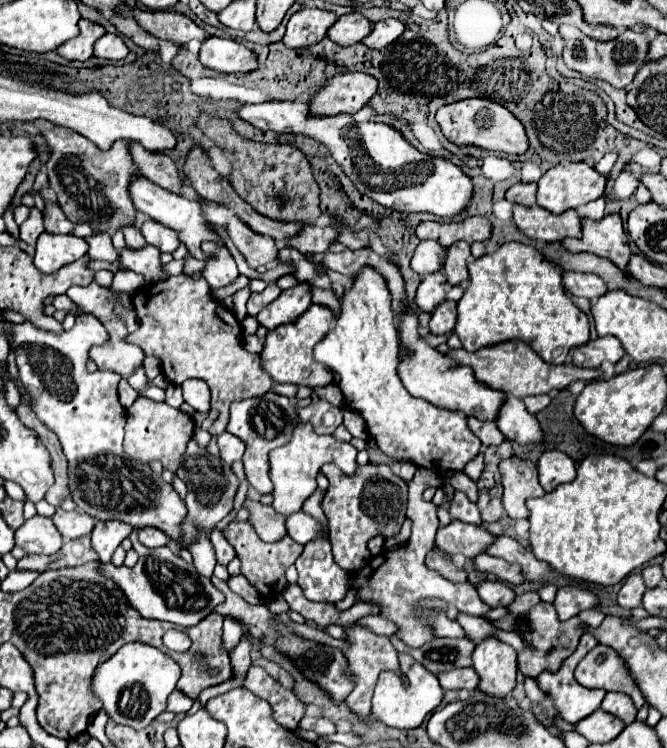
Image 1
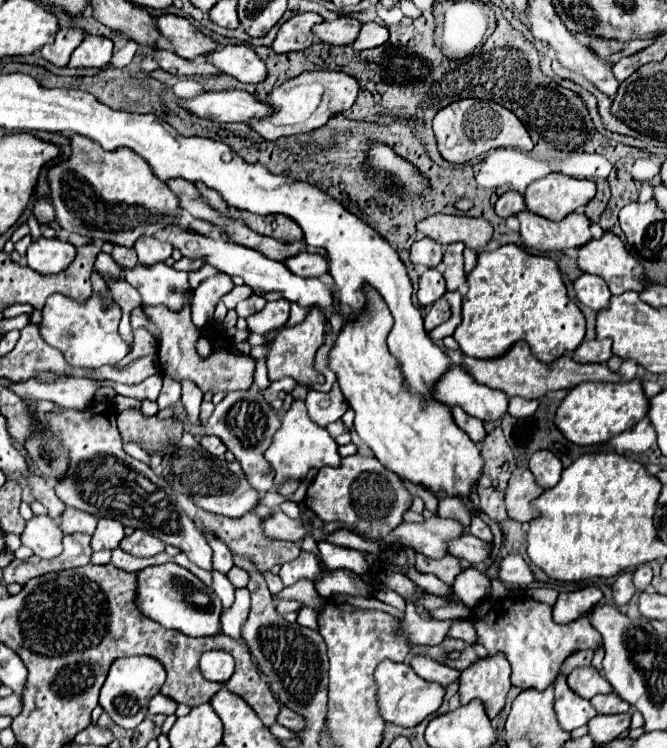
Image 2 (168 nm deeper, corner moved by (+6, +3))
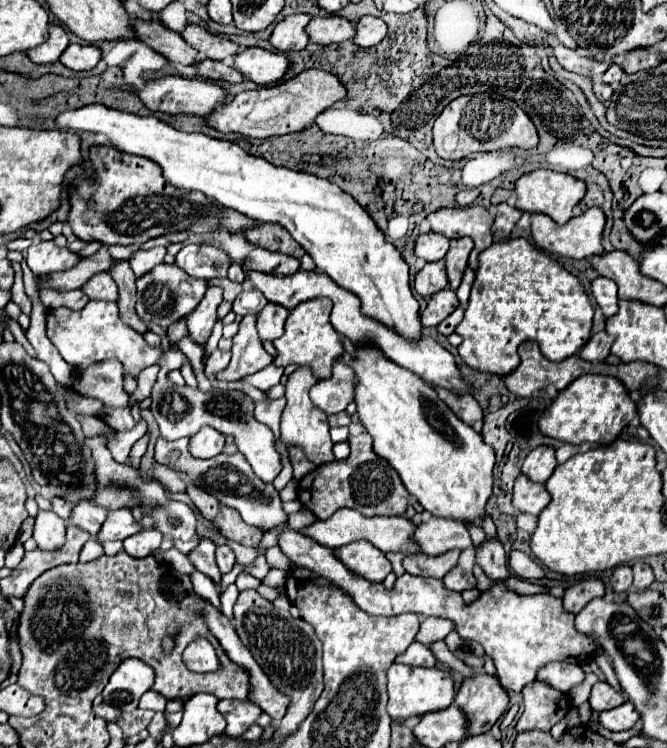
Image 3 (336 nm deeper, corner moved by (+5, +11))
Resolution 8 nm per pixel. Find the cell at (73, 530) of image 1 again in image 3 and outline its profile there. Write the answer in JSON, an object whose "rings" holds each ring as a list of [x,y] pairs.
{"rings":[[[81,501],[73,507],[71,525],[77,525],[91,535],[97,535],[105,517],[107,517],[107,509],[101,509],[99,505],[93,505],[89,501]]]}

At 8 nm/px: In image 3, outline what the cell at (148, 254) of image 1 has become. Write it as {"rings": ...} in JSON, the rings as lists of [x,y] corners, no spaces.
{"rings":[[[161,263],[153,271],[137,279],[137,305],[135,305],[137,315],[145,323],[153,323],[153,325],[167,329],[169,325],[187,317],[201,303],[207,287],[209,287],[207,279],[195,279],[187,275],[183,269],[179,269],[177,265]]]}

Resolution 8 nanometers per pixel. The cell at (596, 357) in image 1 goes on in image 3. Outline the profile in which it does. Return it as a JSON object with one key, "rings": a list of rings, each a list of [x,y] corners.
{"rings":[[[601,331],[589,339],[589,343],[579,351],[579,355],[585,361],[605,361],[611,351],[611,345],[613,345],[613,337],[605,331]]]}

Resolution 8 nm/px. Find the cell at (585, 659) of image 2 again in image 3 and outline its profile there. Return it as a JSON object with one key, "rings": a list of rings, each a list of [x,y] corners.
{"rings":[[[529,683],[523,689],[523,713],[517,719],[517,731],[549,731],[569,711],[569,697],[543,683]]]}

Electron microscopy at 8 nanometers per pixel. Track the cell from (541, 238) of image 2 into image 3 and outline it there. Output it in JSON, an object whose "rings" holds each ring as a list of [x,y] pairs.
{"rings":[[[599,207],[587,209],[585,213],[569,219],[565,225],[557,225],[551,217],[541,215],[541,213],[531,215],[531,235],[535,243],[547,253],[555,253],[555,255],[571,257],[571,259],[589,259],[589,257],[601,255],[603,253],[603,245],[601,245],[603,229],[605,229],[605,215]]]}

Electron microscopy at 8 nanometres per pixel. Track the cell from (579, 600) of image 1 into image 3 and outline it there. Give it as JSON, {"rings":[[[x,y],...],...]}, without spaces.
{"rings":[[[587,579],[587,581],[579,581],[577,585],[569,587],[565,591],[563,597],[563,607],[569,613],[579,613],[591,599],[595,597],[603,597],[605,595],[605,587],[599,579]]]}

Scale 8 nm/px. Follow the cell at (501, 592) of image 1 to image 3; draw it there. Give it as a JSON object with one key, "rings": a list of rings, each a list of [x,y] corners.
{"rings":[[[455,567],[451,573],[447,573],[443,577],[443,585],[445,585],[445,589],[461,593],[465,589],[475,589],[475,577],[473,577],[473,573],[463,573],[461,567]]]}

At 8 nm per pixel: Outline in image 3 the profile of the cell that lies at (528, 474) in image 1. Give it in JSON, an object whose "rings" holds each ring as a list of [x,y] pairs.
{"rings":[[[519,475],[513,489],[513,505],[531,515],[539,515],[551,501],[551,495],[547,493],[543,483],[531,481],[527,475]]]}

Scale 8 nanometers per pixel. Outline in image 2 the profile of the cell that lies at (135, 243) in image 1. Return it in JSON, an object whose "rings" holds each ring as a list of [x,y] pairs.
{"rings":[[[114,245],[114,251],[112,251],[112,257],[114,261],[122,267],[122,269],[128,269],[128,267],[134,267],[138,261],[136,261],[136,251],[134,247],[124,247],[124,245]]]}

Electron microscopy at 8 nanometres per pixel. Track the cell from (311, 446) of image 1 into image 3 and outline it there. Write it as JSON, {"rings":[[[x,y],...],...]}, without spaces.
{"rings":[[[299,367],[295,373],[289,375],[289,381],[285,385],[285,399],[287,399],[287,407],[283,411],[281,417],[281,439],[283,445],[295,445],[301,447],[305,451],[305,455],[309,457],[309,461],[315,465],[323,465],[323,463],[331,463],[335,461],[333,457],[333,441],[329,437],[329,425],[327,425],[327,415],[317,409],[311,399],[309,399],[309,389],[317,383],[315,375],[311,369],[307,367]]]}

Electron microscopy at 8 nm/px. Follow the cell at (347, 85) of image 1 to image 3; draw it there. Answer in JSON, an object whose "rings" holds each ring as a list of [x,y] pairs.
{"rings":[[[309,69],[297,75],[291,81],[281,81],[271,87],[259,87],[255,91],[243,91],[235,97],[229,97],[217,111],[205,115],[205,123],[221,133],[241,133],[247,137],[275,137],[309,127],[315,117],[331,107],[335,101],[345,97],[345,87],[341,81],[325,71]]]}

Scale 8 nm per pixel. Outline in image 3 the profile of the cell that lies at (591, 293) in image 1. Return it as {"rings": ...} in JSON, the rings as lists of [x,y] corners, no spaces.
{"rings":[[[597,277],[593,281],[591,289],[593,289],[593,297],[595,297],[597,305],[601,307],[605,319],[613,317],[617,313],[617,309],[619,309],[617,307],[617,301],[619,301],[617,299],[617,285],[607,277]]]}

